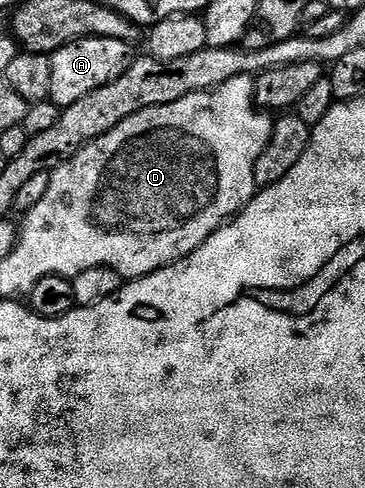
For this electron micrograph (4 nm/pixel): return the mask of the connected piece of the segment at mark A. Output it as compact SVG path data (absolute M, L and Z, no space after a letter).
M86 37L73 43L65 43L57 52L50 54L53 71L49 75L49 91L51 102L60 111L68 109L77 99L85 99L97 87L105 87L105 83L113 83L113 79L121 79L125 71L135 62L136 46L130 41L121 39L105 39L104 37Z

